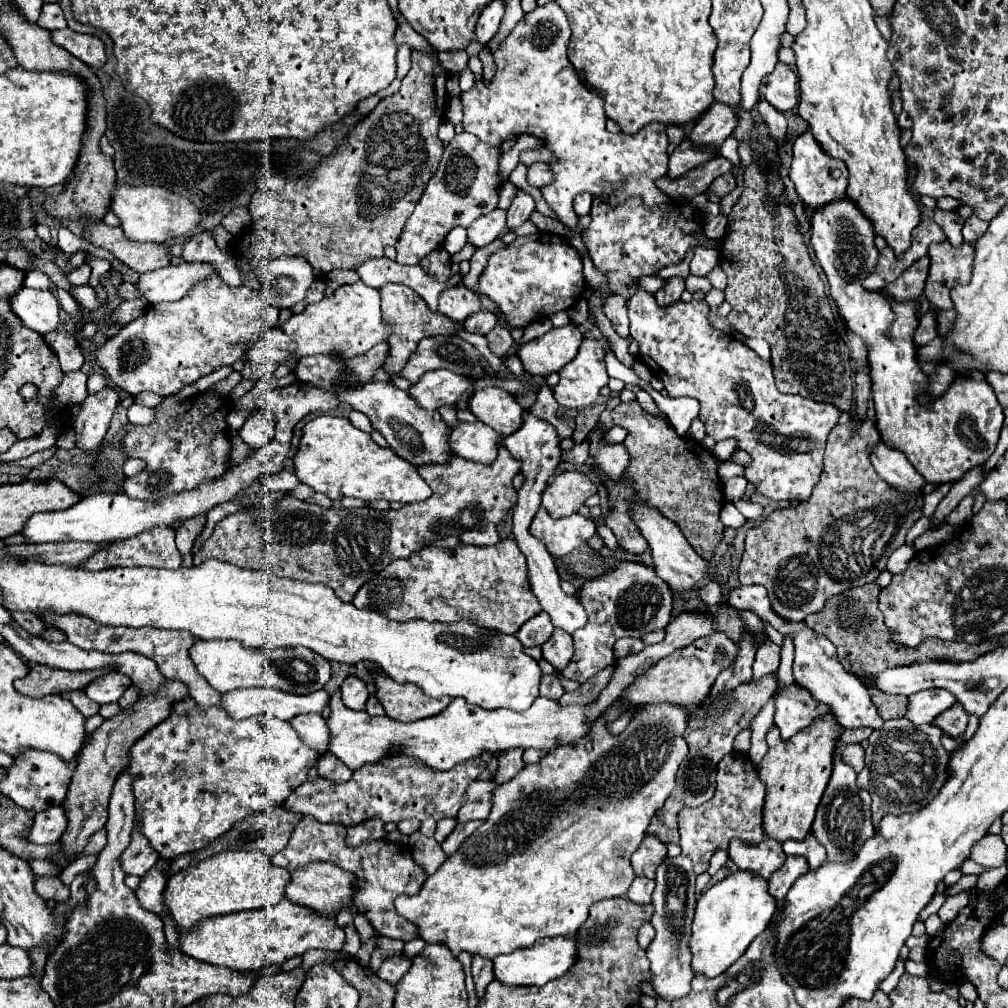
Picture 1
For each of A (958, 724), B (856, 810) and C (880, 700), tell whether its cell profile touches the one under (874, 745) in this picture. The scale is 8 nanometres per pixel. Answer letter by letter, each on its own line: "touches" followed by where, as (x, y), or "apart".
A: touches (938, 727)
B: touches (870, 800)
C: touches (894, 718)

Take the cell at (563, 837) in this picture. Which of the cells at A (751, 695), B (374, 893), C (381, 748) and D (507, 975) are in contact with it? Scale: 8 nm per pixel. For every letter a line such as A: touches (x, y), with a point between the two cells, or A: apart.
A: touches (675, 776)
B: touches (404, 916)
C: touches (565, 745)
D: touches (533, 944)

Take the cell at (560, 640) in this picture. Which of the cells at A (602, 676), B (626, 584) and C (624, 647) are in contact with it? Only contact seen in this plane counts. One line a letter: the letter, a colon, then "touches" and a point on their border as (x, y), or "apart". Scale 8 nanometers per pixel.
A: apart
B: touches (572, 653)
C: apart

